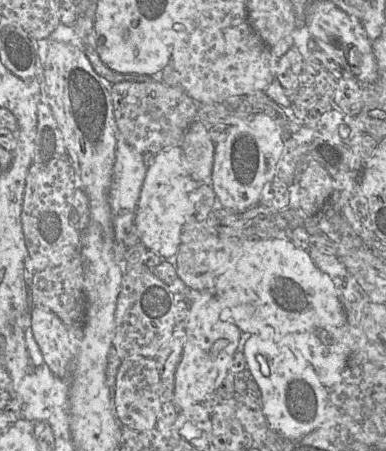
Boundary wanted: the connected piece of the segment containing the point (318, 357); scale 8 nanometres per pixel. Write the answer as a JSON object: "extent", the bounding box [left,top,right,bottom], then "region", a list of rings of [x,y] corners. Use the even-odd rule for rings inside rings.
{"extent":[213,239,368,382],"region":[[[246,239],[228,263],[227,270],[217,278],[213,292],[220,304],[228,306],[221,311],[220,319],[233,320],[241,331],[237,350],[243,353],[244,345],[251,335],[292,345],[298,352],[305,354],[305,359],[309,360],[321,379],[339,377],[340,382],[349,356],[363,342],[368,342],[365,335],[360,333],[361,326],[348,323],[333,281],[320,271],[308,250],[296,247],[289,239]]]}

